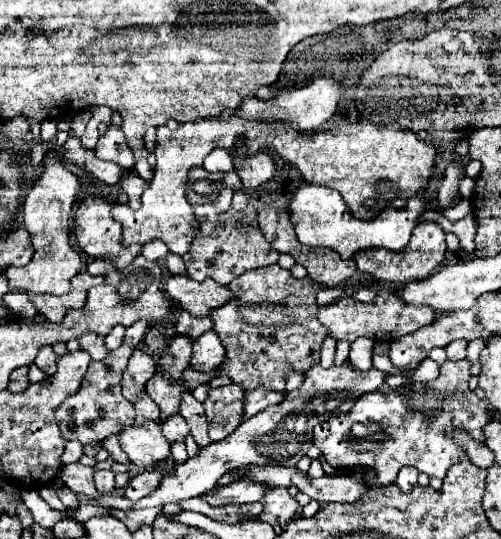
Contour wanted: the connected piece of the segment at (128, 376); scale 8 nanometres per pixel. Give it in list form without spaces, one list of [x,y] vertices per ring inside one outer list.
[[[133,351],[133,355],[129,357],[129,363],[125,367],[125,373],[123,373],[123,381],[121,381],[125,399],[133,401],[135,395],[145,389],[145,383],[155,375],[155,371],[157,371],[157,367],[155,367],[153,357],[149,357],[143,351]]]

